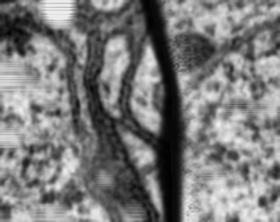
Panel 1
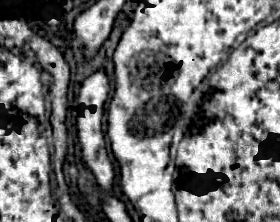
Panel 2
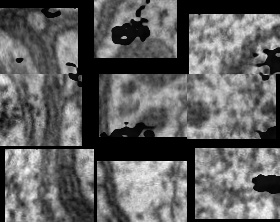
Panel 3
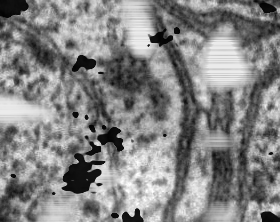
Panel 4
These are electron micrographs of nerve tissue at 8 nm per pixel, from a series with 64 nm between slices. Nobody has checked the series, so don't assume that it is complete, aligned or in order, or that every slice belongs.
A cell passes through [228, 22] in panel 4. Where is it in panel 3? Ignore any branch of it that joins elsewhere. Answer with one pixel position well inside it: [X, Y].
[36, 19]

